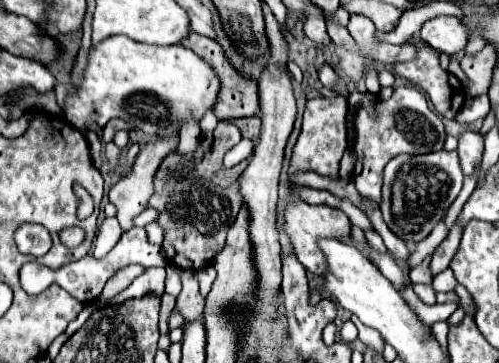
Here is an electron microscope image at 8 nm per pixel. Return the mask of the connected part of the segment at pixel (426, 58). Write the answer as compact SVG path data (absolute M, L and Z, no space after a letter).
M410 38L418 46L418 56L410 62L392 64L392 72L414 84L418 84L430 98L438 116L454 118L462 108L462 90L458 88L458 98L450 88L450 74L440 68L438 54L428 48L420 38Z

